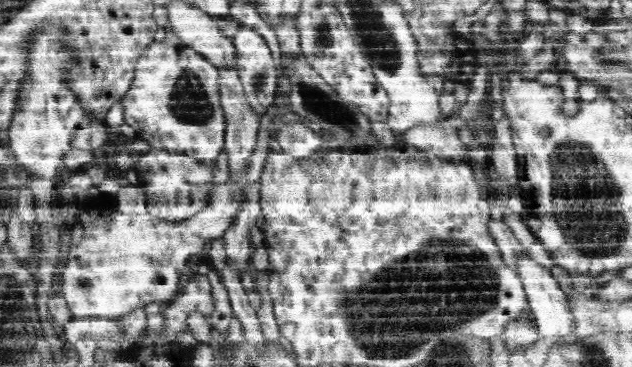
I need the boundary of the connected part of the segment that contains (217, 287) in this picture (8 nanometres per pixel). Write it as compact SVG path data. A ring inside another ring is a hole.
M216 269L209 270L204 276L209 280L211 284L211 296L213 296L213 312L209 314L207 323L211 326L215 326L219 332L225 332L231 318L233 318L233 312L231 312L231 304L229 304L229 292L227 292L227 286L223 283L223 277L221 273Z

